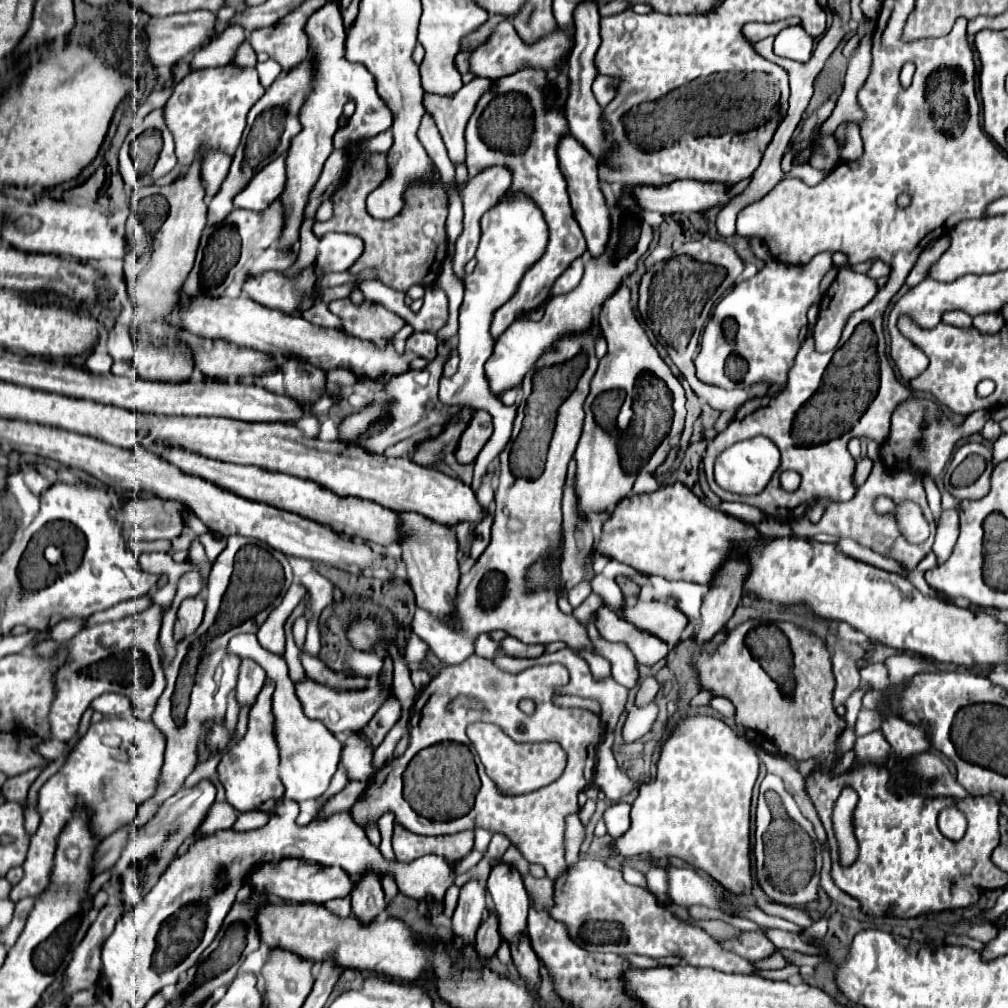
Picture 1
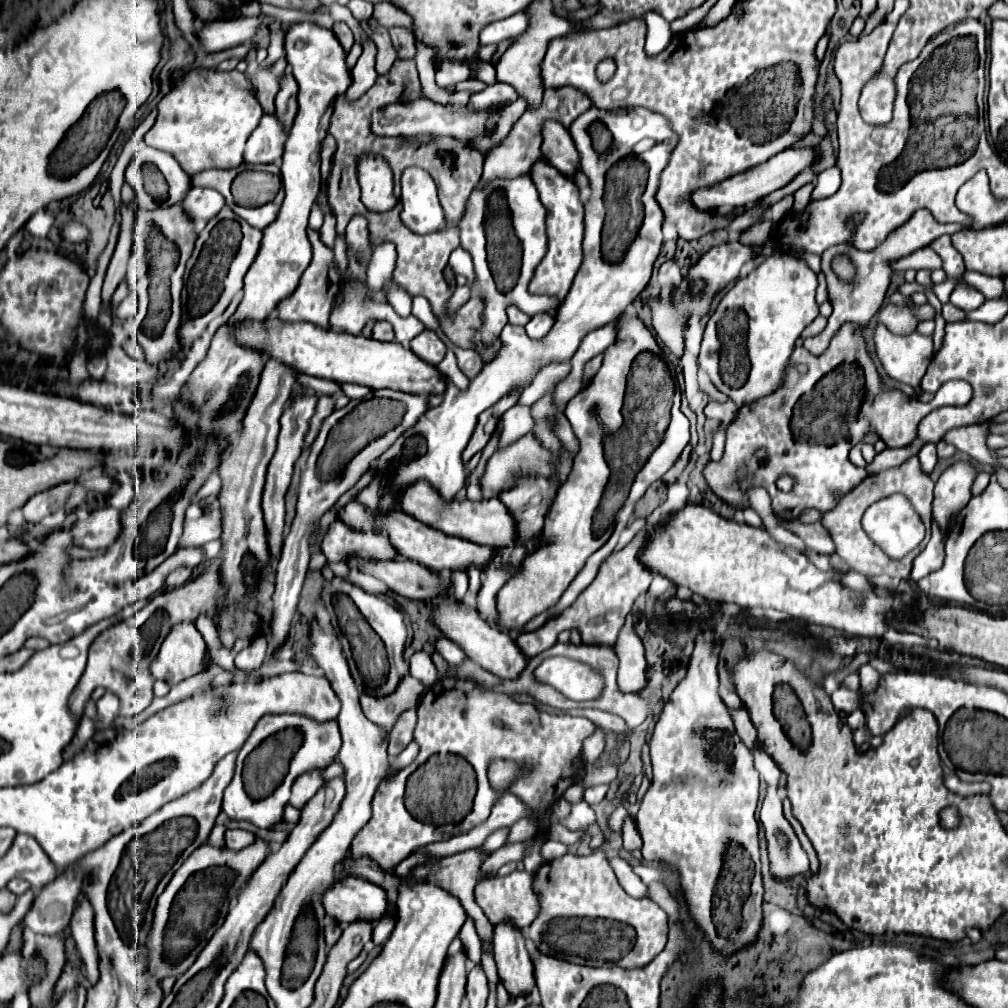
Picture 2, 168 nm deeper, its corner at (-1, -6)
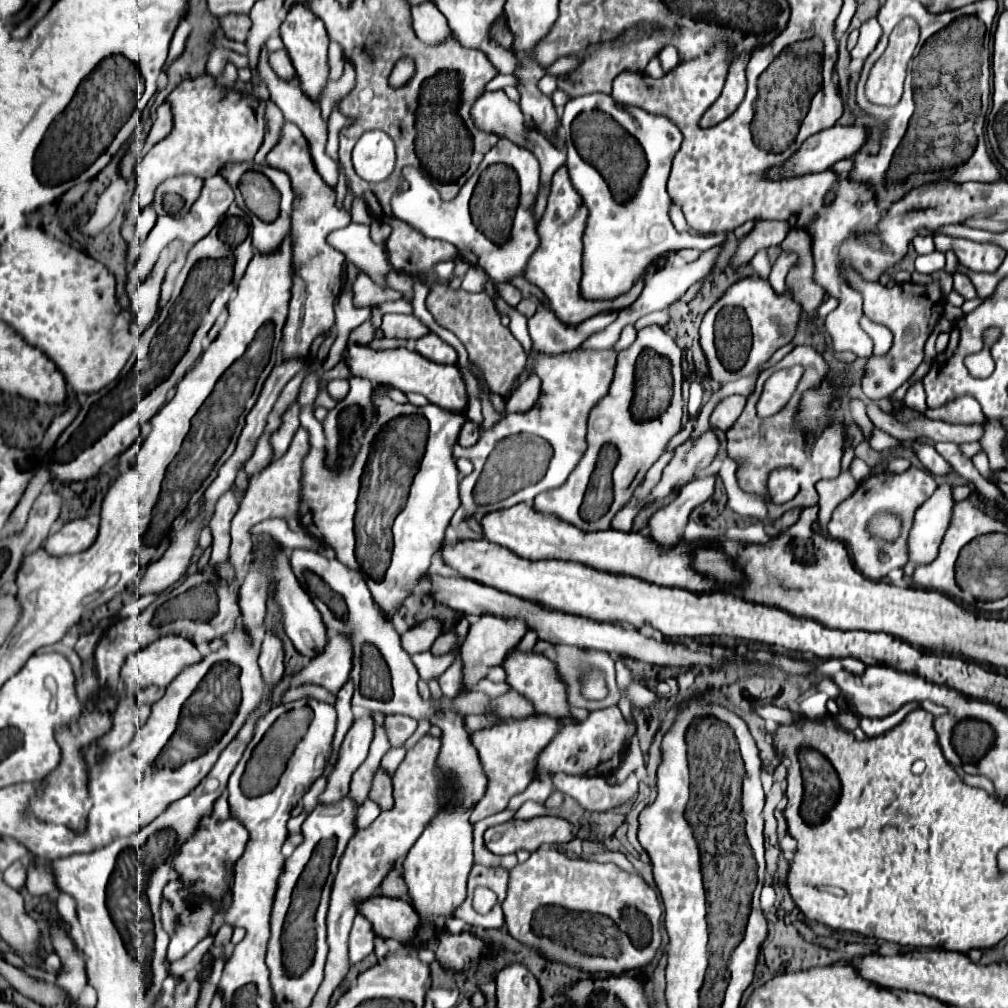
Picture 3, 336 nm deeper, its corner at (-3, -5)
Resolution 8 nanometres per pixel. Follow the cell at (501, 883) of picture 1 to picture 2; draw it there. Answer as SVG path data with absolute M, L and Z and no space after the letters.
M504 920L494 926L494 960L498 964L498 976L504 982L508 994L512 996L528 996L534 988L534 968L526 950L524 934L520 928L512 924L512 920Z

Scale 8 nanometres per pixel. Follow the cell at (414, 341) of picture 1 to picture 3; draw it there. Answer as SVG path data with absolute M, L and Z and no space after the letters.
M428 333L428 335L424 335L422 339L418 339L418 341L416 341L416 351L418 351L422 357L434 361L434 363L456 365L456 361L458 361L456 349L454 349L452 345L448 345L446 341L442 341L442 339L440 339L438 335L434 335L434 333Z

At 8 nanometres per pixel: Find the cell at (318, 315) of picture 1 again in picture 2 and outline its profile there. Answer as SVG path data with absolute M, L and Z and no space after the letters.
M356 284L344 288L344 302L332 310L330 314L330 328L348 334L360 334L366 320L388 320L396 326L396 312L390 304L370 302L366 300L364 292L356 290Z

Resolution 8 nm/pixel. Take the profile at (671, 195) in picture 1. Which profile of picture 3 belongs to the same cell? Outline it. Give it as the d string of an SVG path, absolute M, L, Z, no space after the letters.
M834 125L826 131L820 131L818 135L812 135L802 147L800 151L794 155L794 159L790 159L790 163L786 163L784 167L778 169L770 169L768 177L770 179L780 179L780 177L794 177L794 175L802 175L802 173L810 173L810 171L824 171L828 167L832 167L834 163L852 157L854 153L858 153L866 139L870 135L868 127L860 127L860 125Z

